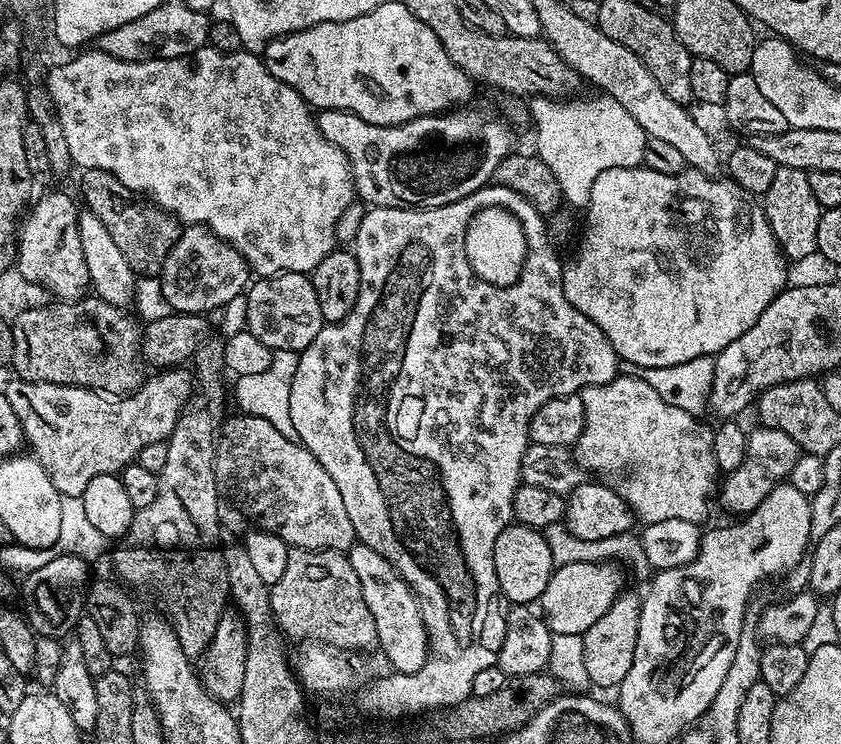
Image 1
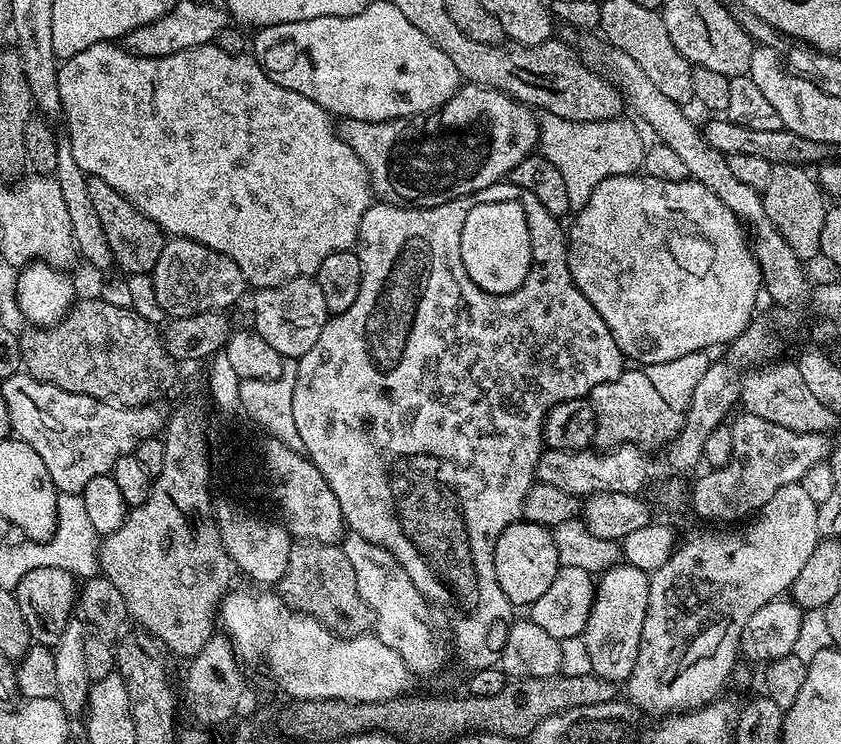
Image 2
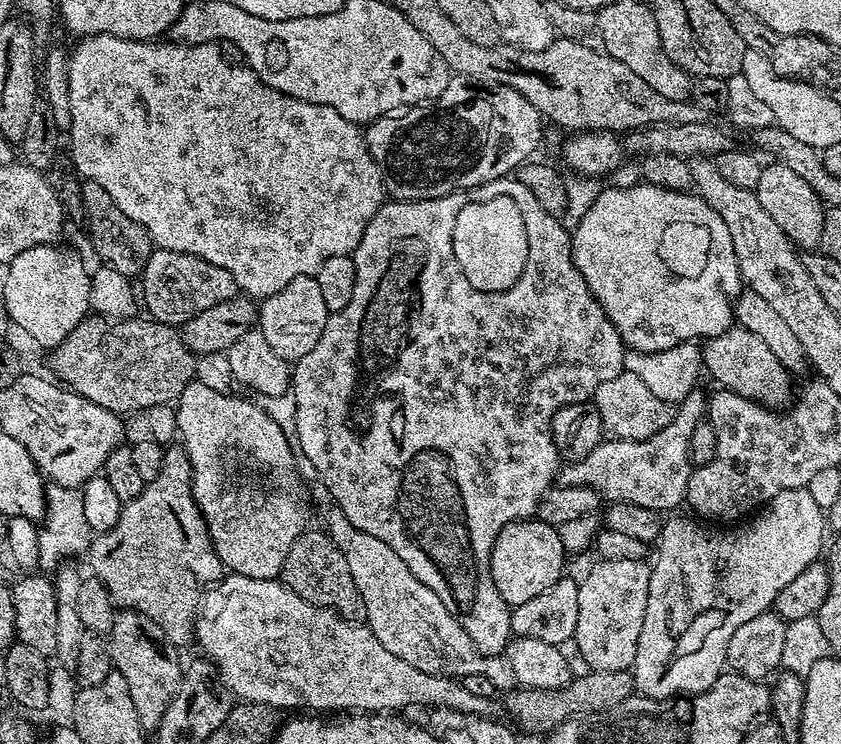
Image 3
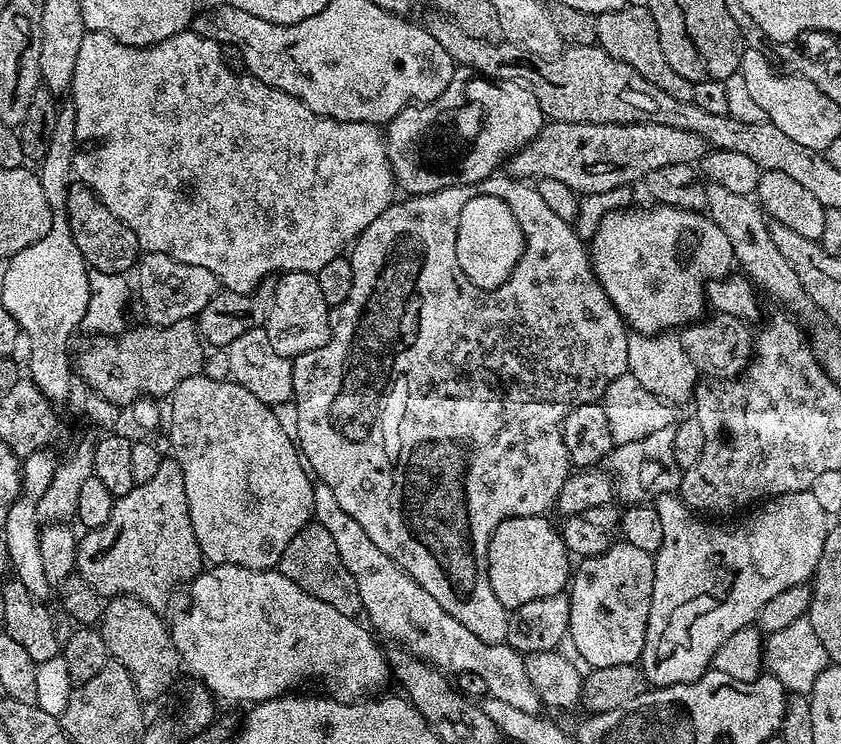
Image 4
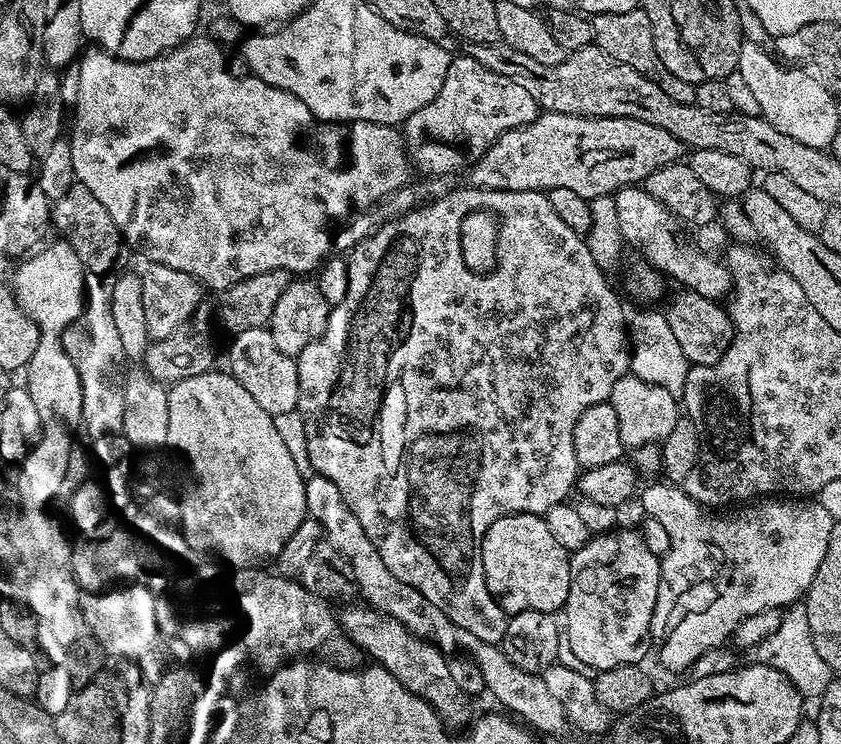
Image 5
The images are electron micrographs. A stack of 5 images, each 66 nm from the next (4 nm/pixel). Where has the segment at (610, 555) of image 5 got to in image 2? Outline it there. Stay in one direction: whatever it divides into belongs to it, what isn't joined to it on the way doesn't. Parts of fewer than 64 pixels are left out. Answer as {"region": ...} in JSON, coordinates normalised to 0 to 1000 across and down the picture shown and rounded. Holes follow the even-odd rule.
{"region":[[[743,755],[712,770],[704,819],[692,851],[705,909],[729,917],[742,917],[750,909],[761,872],[763,841],[768,836],[772,778],[772,770]]]}

